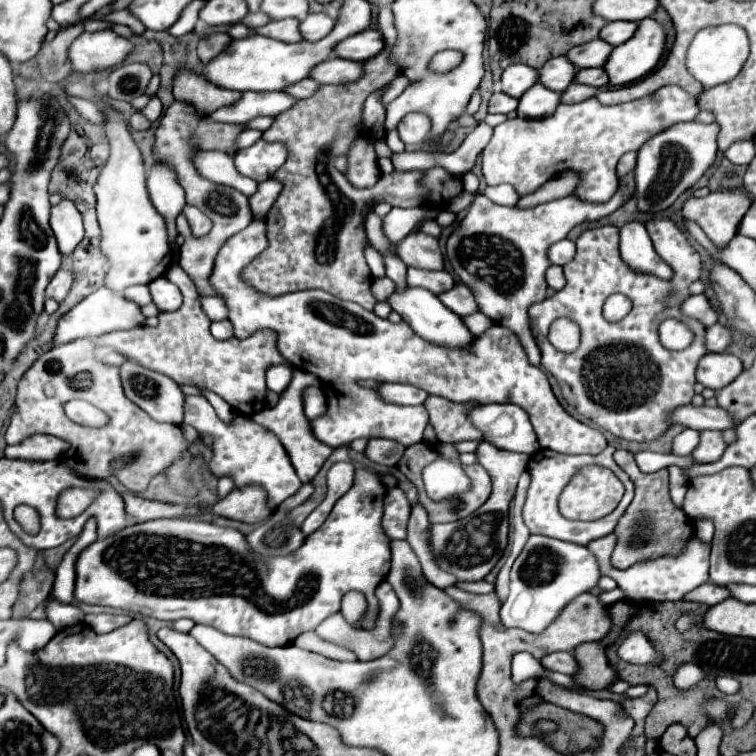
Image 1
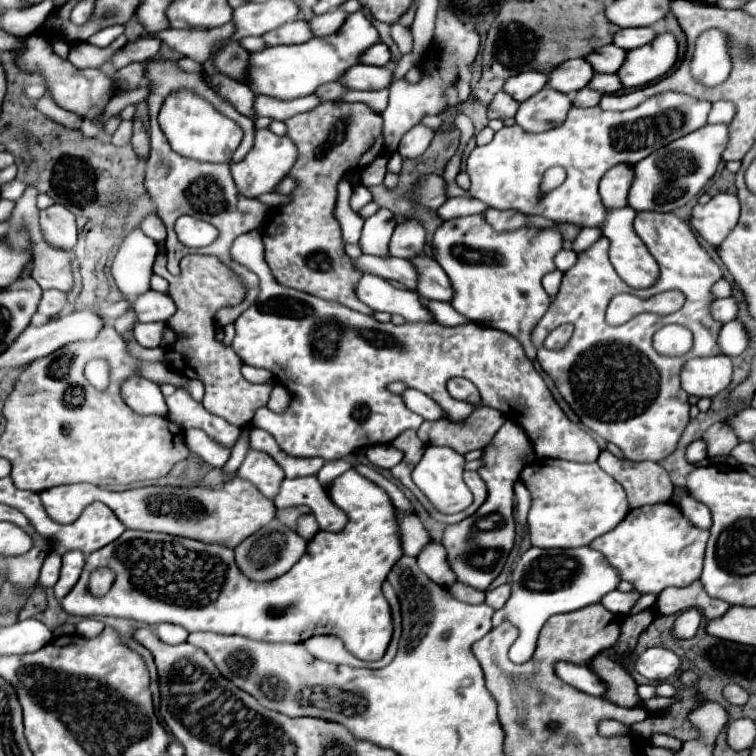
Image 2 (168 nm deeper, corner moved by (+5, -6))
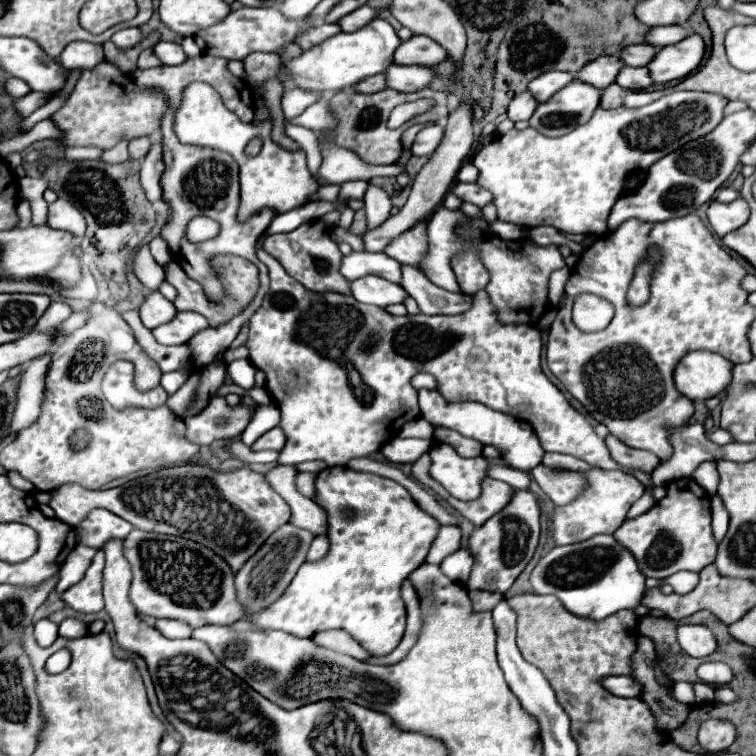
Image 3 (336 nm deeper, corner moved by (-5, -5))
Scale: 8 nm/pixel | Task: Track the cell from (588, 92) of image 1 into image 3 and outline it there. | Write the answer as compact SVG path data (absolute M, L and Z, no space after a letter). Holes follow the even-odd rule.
M612 84L612 86L604 88L600 106L602 106L602 108L618 108L618 106L622 106L624 96L626 96L626 90L624 90L624 88L620 88L618 84Z

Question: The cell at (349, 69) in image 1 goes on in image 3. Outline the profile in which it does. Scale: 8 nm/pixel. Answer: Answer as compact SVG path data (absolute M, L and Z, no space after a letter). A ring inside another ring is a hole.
M392 64L386 70L388 76L388 88L400 90L400 92L416 92L422 88L428 88L432 80L436 80L436 74L432 68L424 66L398 66Z

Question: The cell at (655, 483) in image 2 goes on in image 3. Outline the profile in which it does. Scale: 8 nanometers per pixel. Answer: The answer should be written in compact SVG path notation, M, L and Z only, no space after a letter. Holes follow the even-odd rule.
M612 434L606 436L606 446L612 454L612 458L622 464L622 466L628 466L628 468L642 468L644 472L652 472L658 464L660 464L660 458L648 450L636 450L636 448L630 448L626 446L624 442L620 442L618 438L614 438Z

